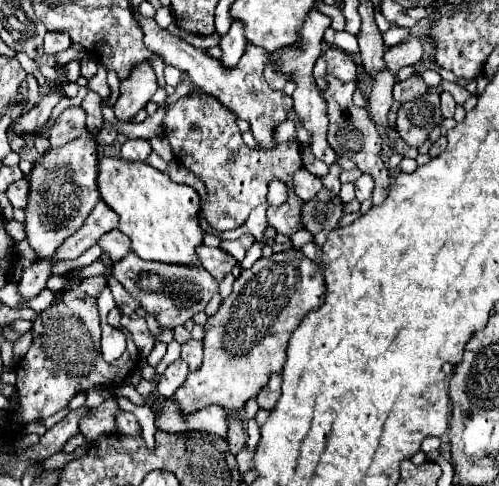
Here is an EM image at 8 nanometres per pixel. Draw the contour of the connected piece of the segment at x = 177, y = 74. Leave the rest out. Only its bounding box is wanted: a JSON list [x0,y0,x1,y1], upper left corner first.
[164,65,183,87]

